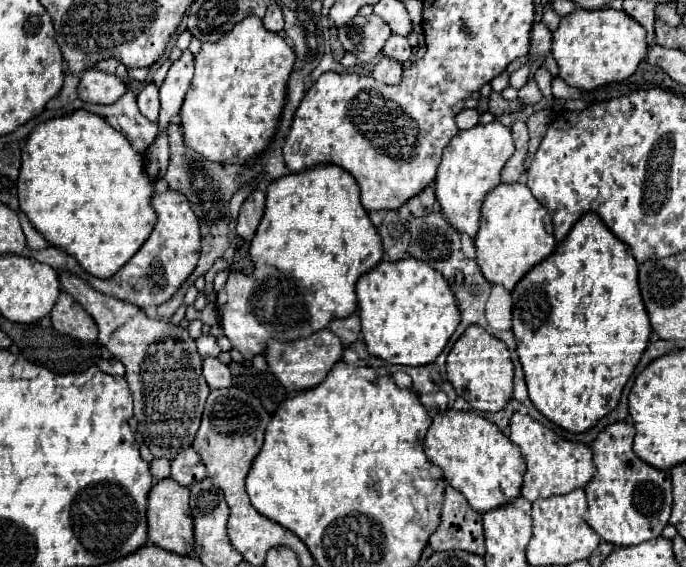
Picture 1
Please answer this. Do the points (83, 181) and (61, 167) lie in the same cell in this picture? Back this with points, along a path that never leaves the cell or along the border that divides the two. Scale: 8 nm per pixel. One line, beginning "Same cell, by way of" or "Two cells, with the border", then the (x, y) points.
Same cell, by way of (76, 167)

